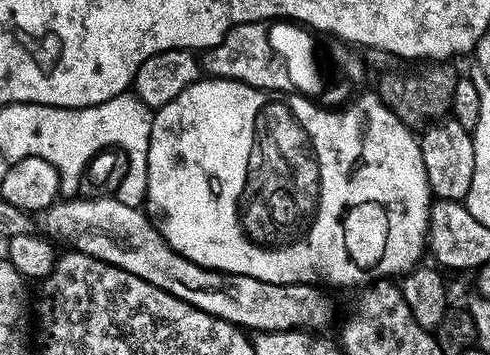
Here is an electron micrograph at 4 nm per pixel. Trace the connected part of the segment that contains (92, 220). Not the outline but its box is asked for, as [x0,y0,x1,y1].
[39,195,333,333]

